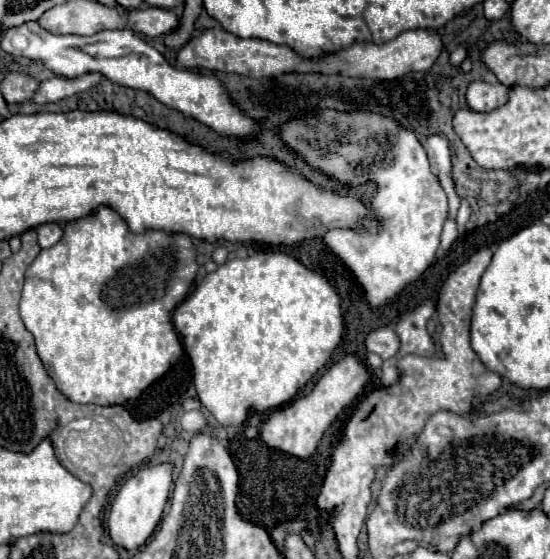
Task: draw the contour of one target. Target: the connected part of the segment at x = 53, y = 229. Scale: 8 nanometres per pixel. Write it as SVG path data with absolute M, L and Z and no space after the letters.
M45 223L45 225L37 227L37 235L39 235L41 249L47 249L47 247L53 247L55 243L61 241L63 227L57 225L57 223Z

